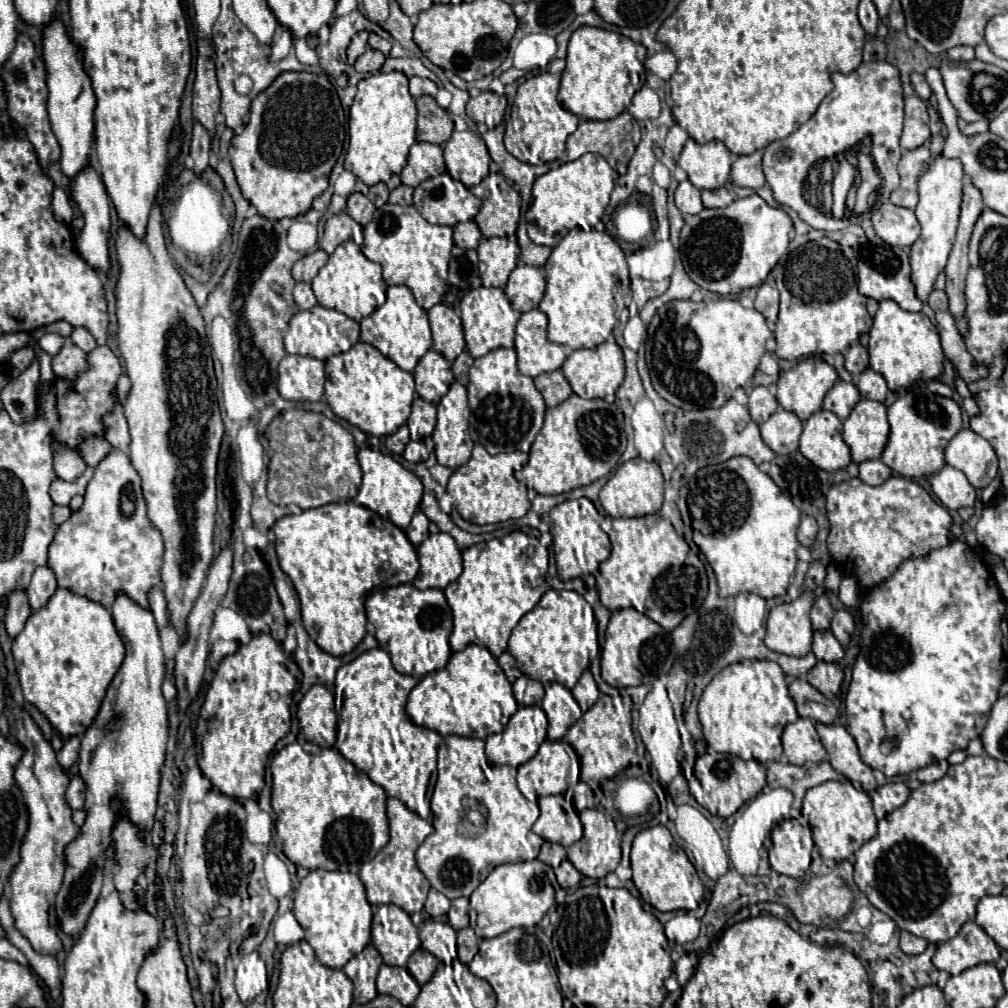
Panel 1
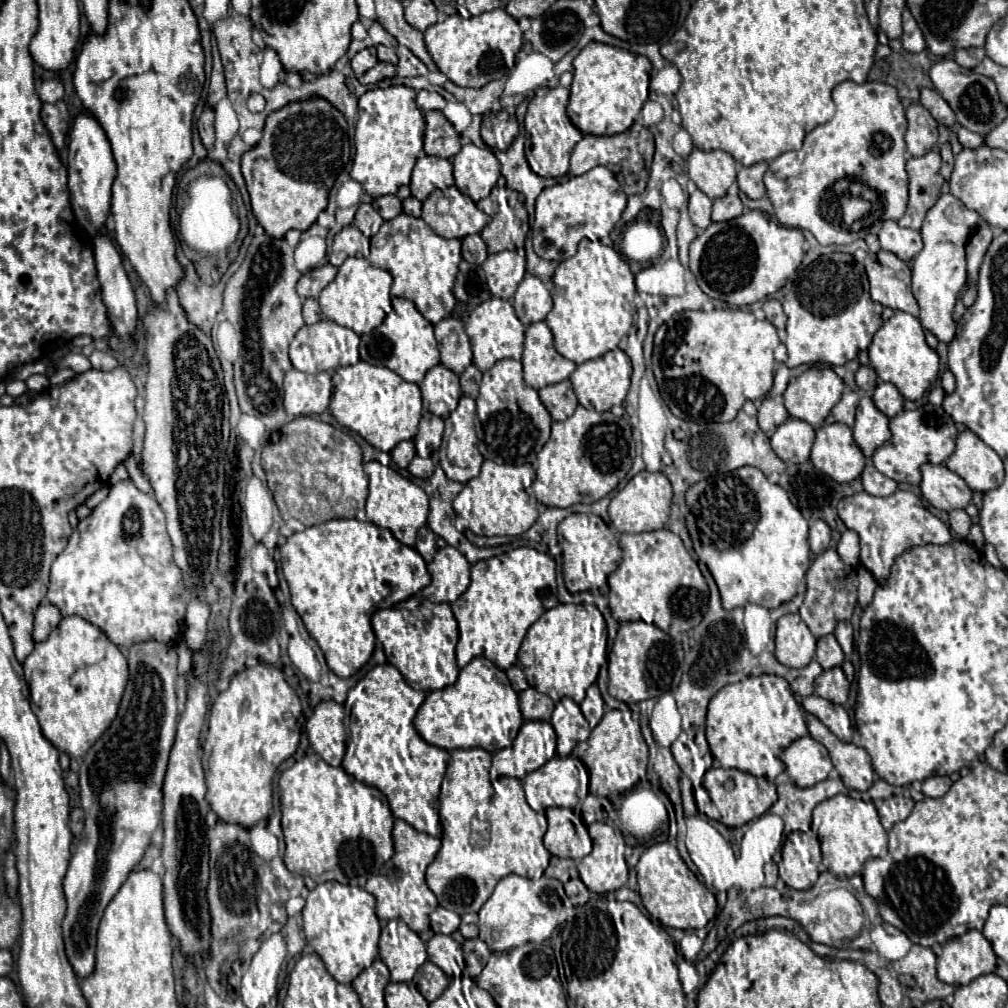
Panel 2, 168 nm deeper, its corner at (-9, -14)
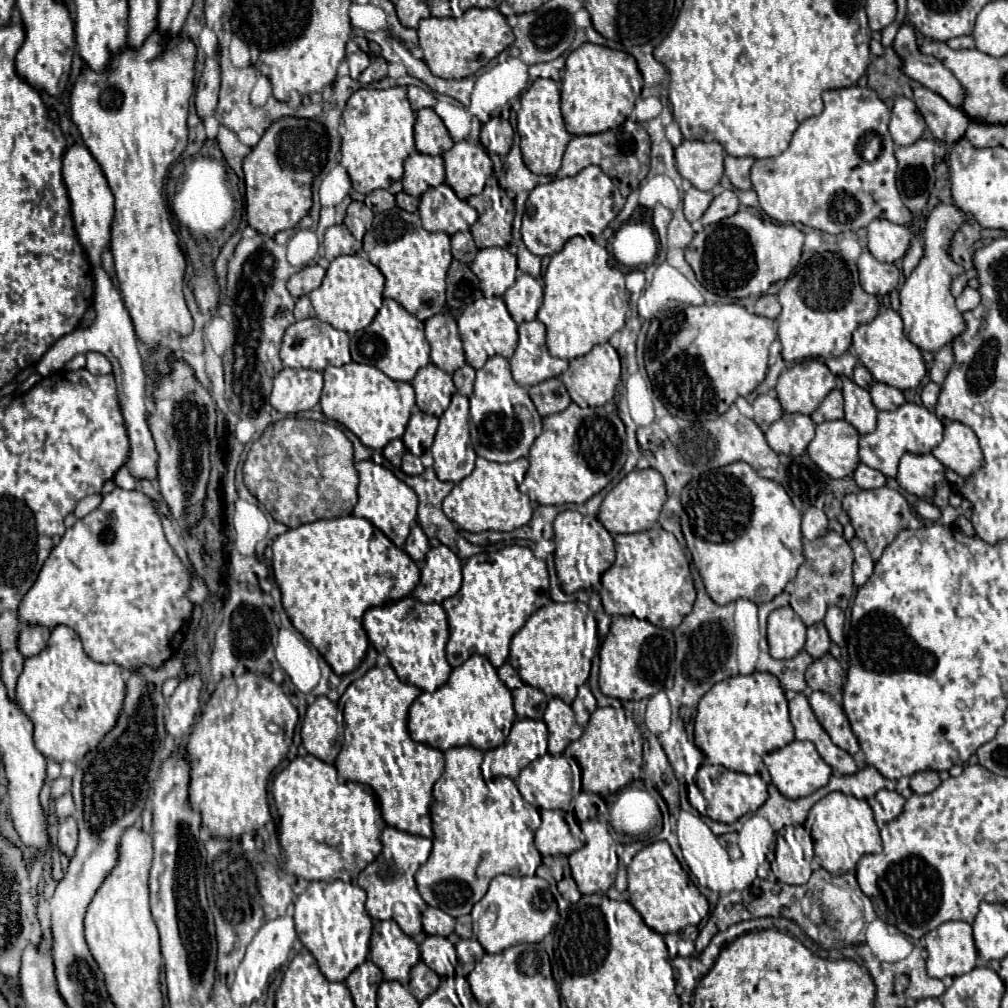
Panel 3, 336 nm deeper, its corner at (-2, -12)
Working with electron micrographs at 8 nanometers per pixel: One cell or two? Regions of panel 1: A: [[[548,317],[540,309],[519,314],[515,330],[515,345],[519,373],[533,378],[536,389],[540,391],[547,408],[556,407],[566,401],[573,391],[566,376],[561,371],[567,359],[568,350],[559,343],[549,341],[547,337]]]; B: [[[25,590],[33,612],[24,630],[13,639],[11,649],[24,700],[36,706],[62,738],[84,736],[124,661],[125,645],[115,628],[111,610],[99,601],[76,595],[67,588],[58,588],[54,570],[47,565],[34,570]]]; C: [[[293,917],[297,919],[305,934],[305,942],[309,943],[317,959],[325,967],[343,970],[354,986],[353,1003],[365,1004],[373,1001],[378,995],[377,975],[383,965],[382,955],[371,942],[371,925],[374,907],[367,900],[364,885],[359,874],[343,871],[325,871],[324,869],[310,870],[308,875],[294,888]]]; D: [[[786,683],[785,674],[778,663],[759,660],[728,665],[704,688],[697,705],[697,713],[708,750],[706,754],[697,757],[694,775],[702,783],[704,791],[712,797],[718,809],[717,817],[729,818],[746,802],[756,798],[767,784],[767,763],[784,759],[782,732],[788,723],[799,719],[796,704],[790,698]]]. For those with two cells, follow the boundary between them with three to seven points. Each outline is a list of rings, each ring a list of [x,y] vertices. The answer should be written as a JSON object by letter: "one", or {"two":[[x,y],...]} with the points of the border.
{"A":{"two":[[560,369],[542,372],[533,378]]},"B":{"two":[[57,587],[46,602],[33,612]]},"C":{"two":[[370,941],[356,954],[343,969]]},"D":{"two":[[708,749],[710,748],[717,752],[727,752],[745,760],[754,759],[765,765]]}}

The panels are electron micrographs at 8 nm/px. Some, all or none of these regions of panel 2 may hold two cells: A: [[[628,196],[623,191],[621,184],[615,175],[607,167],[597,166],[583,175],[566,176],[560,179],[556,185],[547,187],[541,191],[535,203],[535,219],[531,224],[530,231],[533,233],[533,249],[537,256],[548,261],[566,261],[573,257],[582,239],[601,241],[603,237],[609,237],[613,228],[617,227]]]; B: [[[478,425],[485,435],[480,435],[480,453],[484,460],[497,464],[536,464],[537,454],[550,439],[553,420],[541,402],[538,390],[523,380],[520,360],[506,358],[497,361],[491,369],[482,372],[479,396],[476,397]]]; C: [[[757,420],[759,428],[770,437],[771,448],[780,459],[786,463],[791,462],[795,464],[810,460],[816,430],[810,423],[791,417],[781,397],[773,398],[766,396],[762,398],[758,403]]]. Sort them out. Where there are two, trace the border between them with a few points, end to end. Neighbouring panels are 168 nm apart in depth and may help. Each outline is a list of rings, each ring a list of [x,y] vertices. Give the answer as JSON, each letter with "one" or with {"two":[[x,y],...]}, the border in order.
{"A":"one","B":"one","C":{"two":[[789,415],[779,426],[770,437]]}}

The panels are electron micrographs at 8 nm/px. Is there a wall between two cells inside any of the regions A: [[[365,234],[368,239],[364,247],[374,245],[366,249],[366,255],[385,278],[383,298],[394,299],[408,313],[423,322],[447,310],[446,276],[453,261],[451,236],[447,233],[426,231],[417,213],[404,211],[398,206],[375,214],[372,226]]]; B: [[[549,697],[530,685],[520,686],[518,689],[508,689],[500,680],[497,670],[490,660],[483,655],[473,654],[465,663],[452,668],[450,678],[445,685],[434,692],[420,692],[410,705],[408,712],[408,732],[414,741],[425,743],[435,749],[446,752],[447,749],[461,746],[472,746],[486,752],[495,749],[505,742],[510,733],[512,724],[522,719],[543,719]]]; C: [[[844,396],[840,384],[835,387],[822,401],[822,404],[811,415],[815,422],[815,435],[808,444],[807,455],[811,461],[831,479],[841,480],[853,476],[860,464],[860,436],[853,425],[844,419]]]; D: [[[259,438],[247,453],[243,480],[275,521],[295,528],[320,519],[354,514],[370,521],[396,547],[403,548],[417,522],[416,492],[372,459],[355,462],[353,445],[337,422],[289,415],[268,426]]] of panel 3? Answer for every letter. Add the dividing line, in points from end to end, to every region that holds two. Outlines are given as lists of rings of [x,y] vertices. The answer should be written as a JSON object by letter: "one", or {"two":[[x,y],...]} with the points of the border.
{"A":"one","B":{"two":[[511,690],[513,711],[517,719]]},"C":{"two":[[843,419],[823,420],[815,424]]},"D":{"two":[[355,462],[358,484],[353,513]]}}

